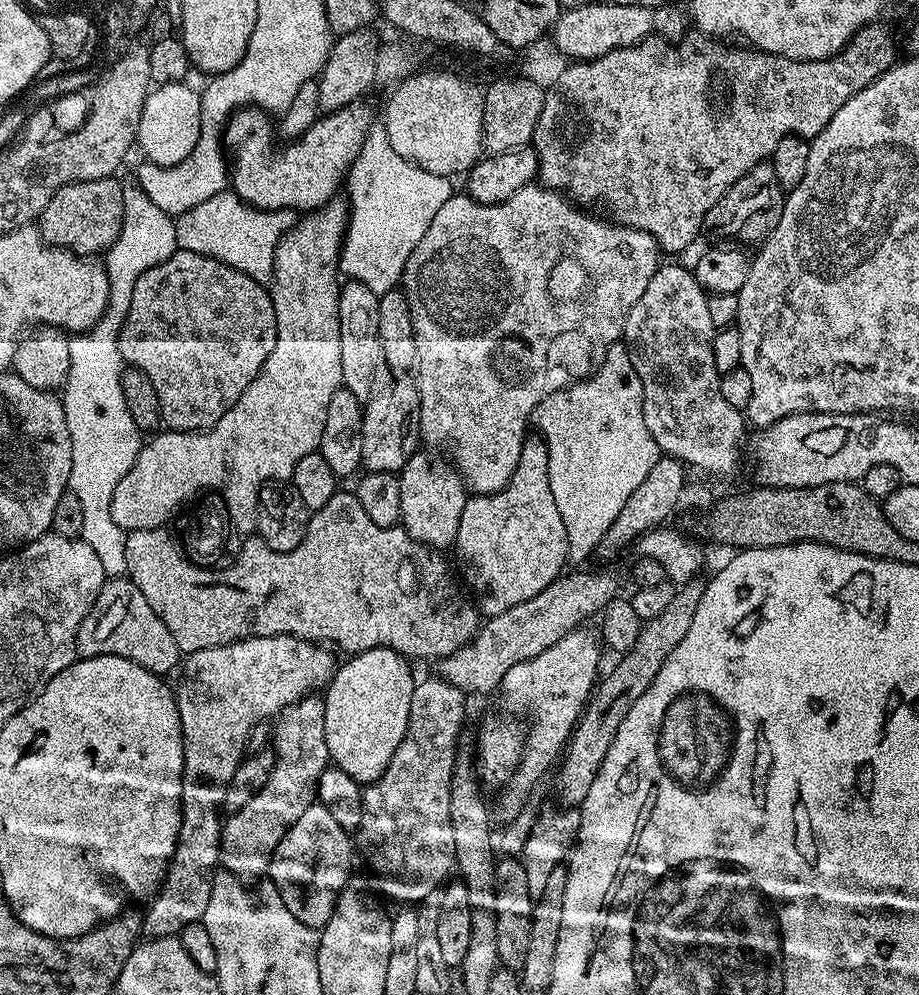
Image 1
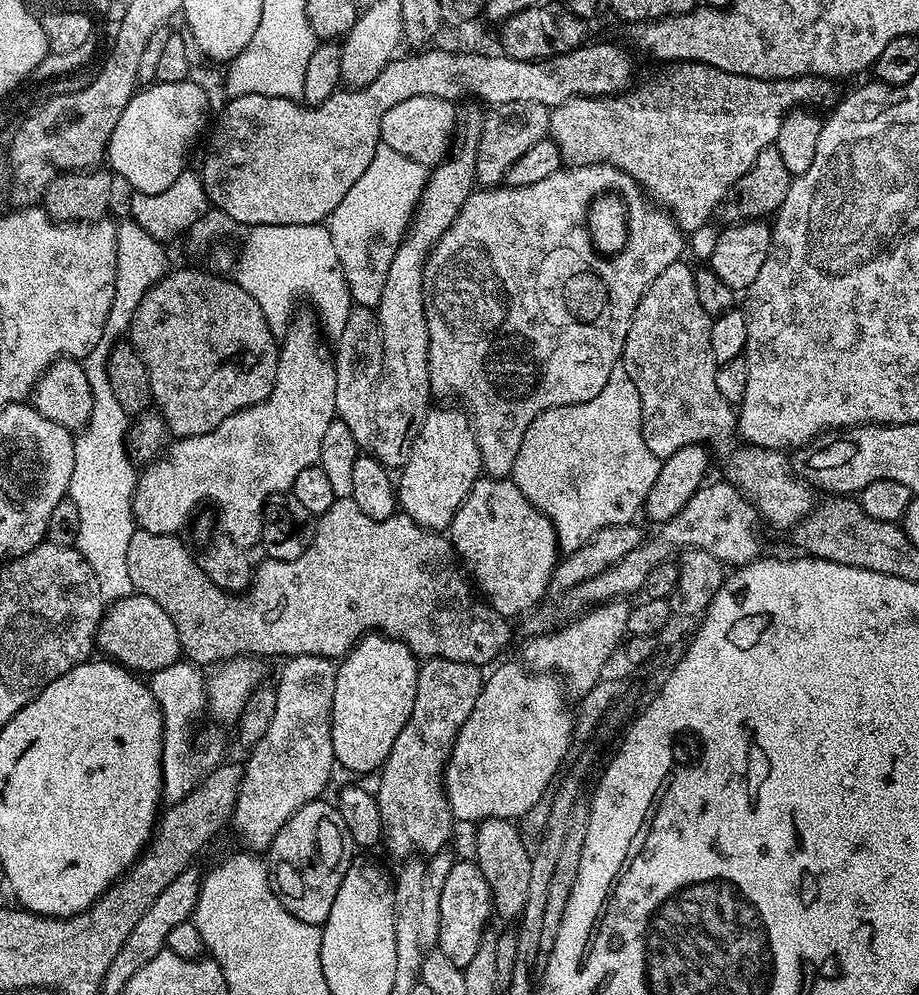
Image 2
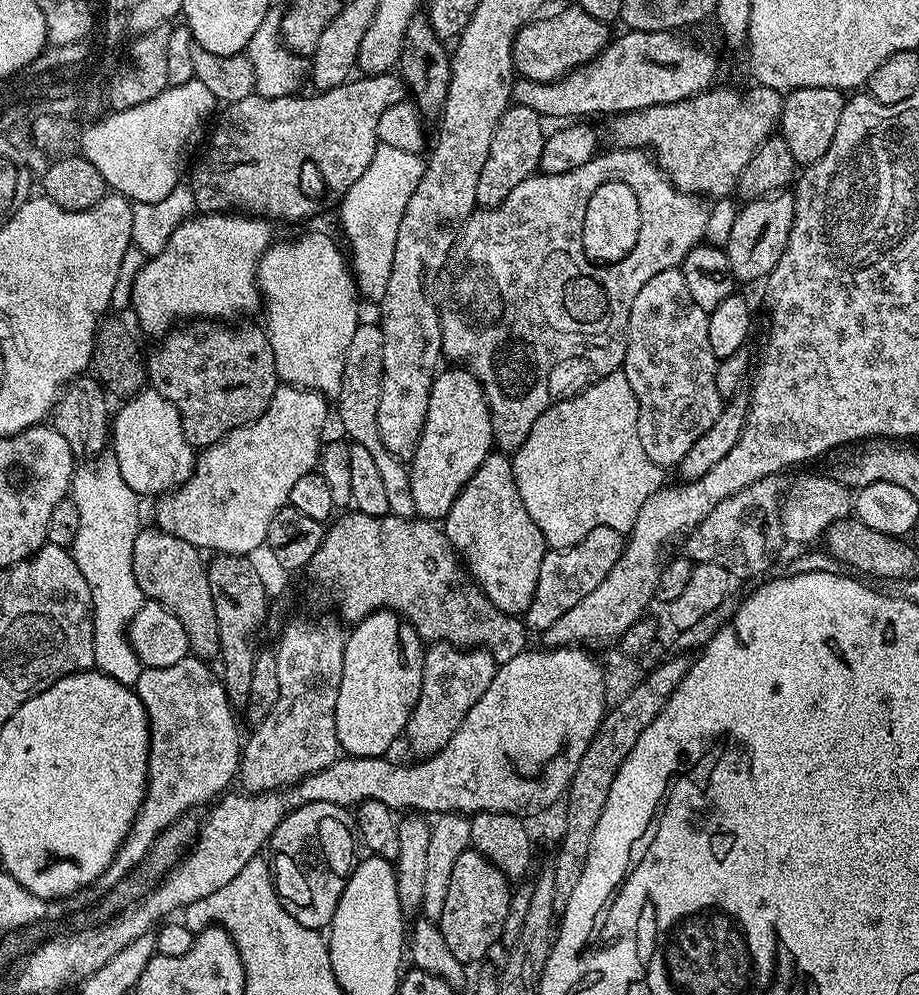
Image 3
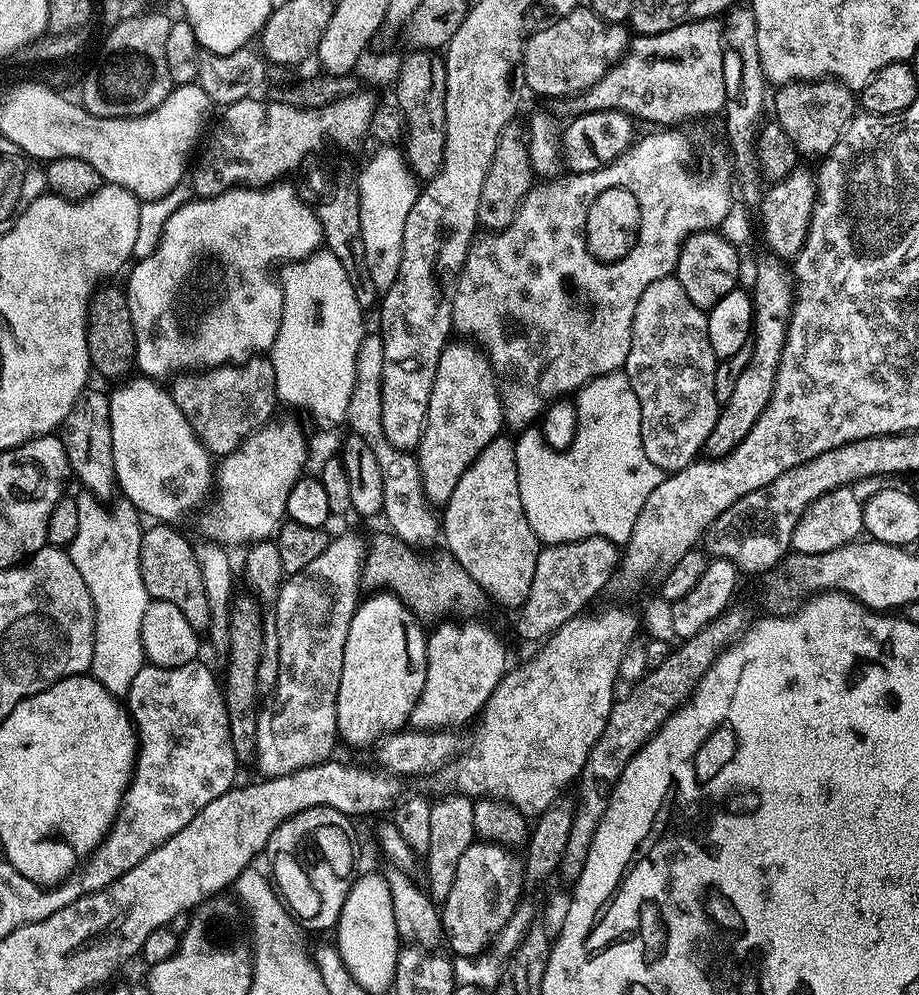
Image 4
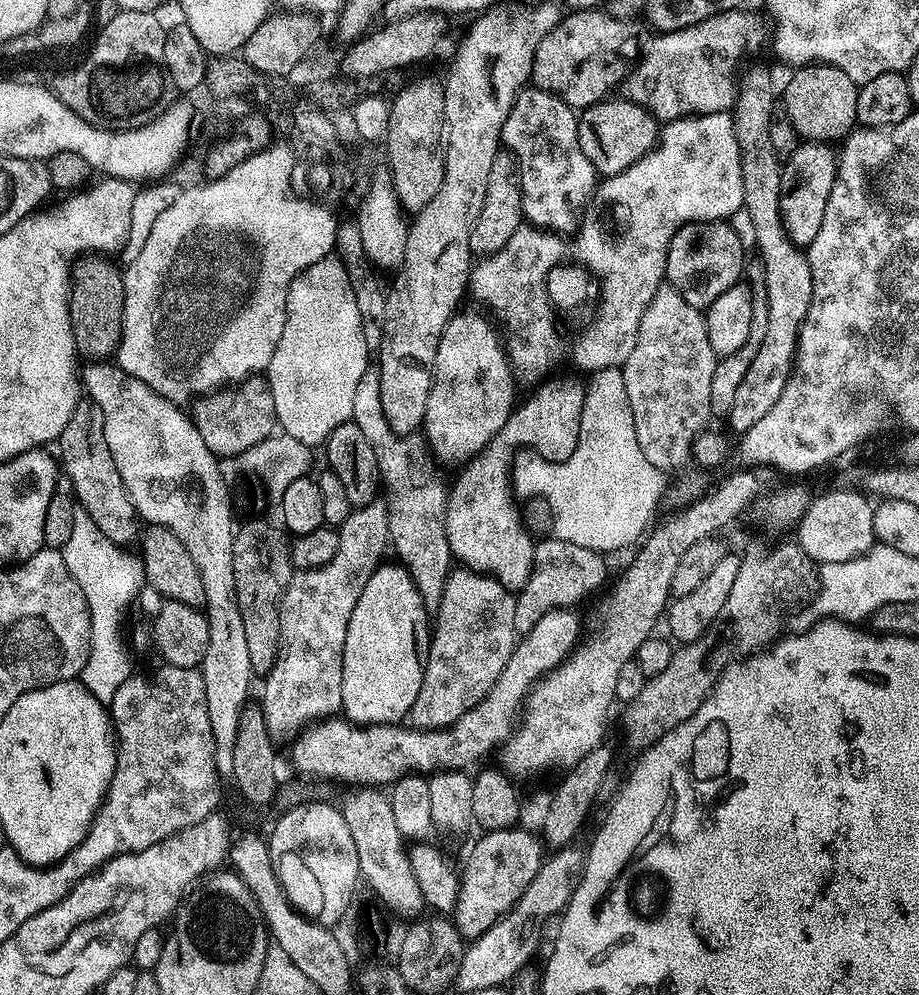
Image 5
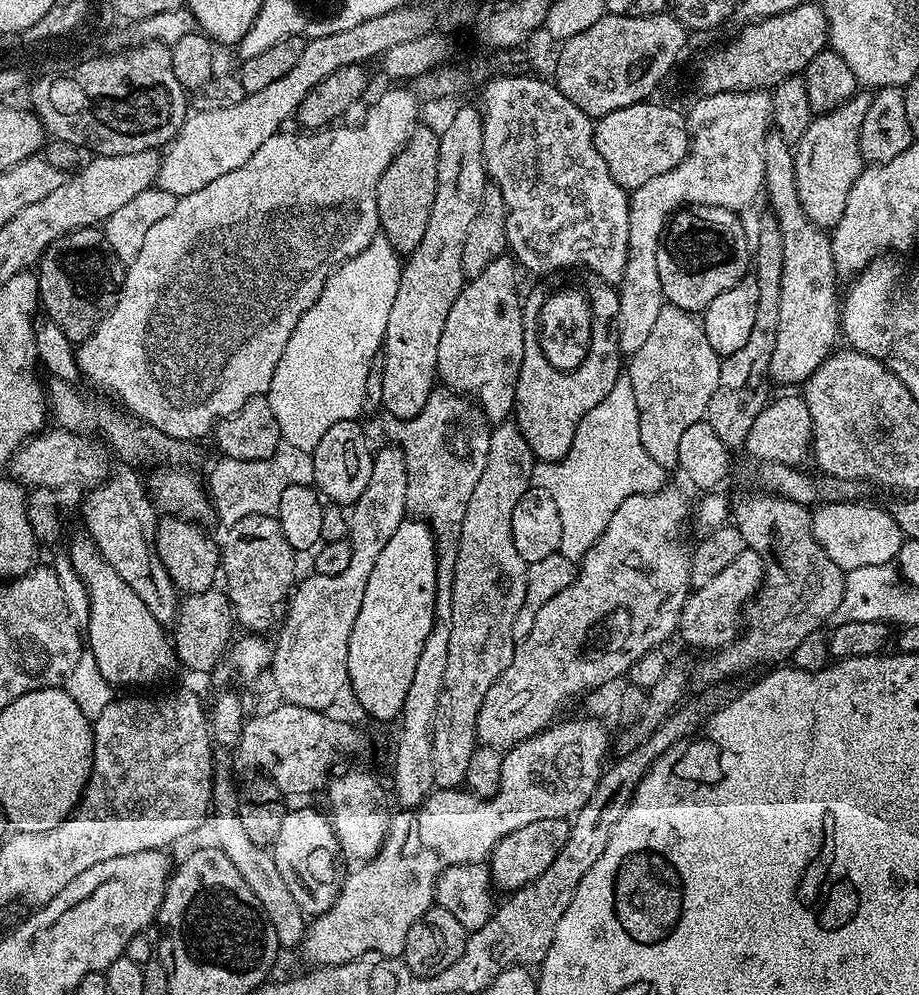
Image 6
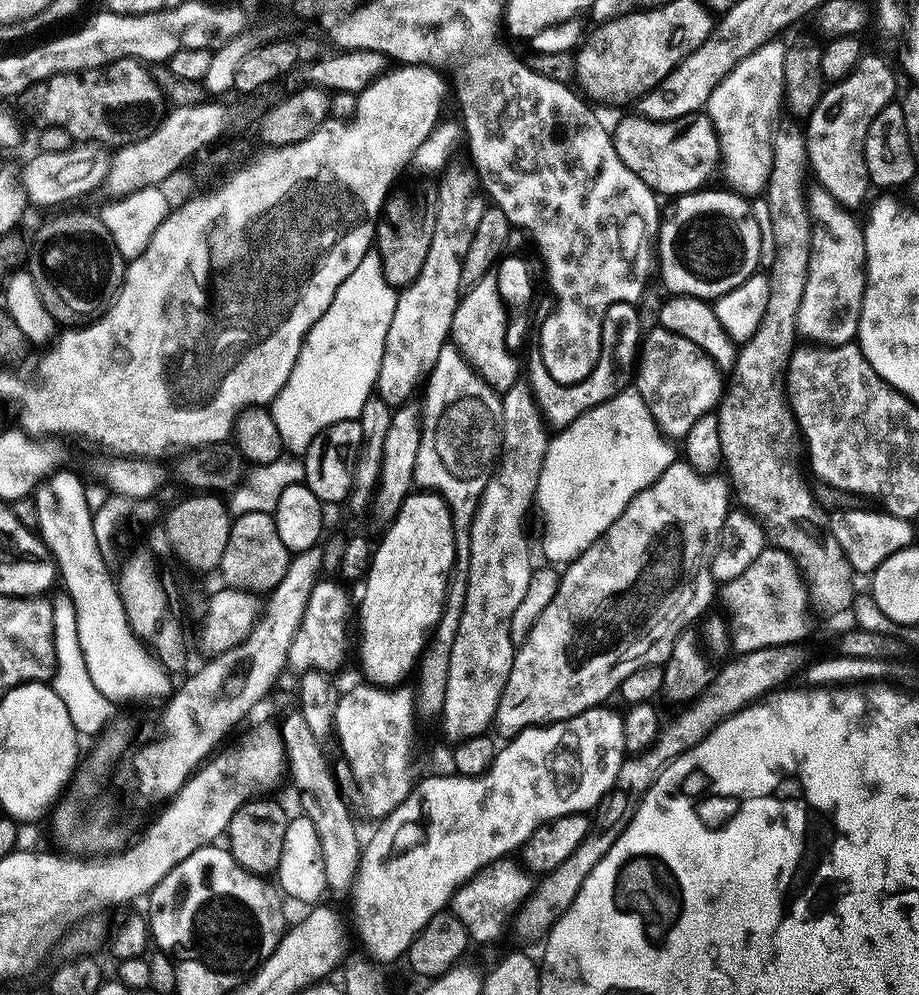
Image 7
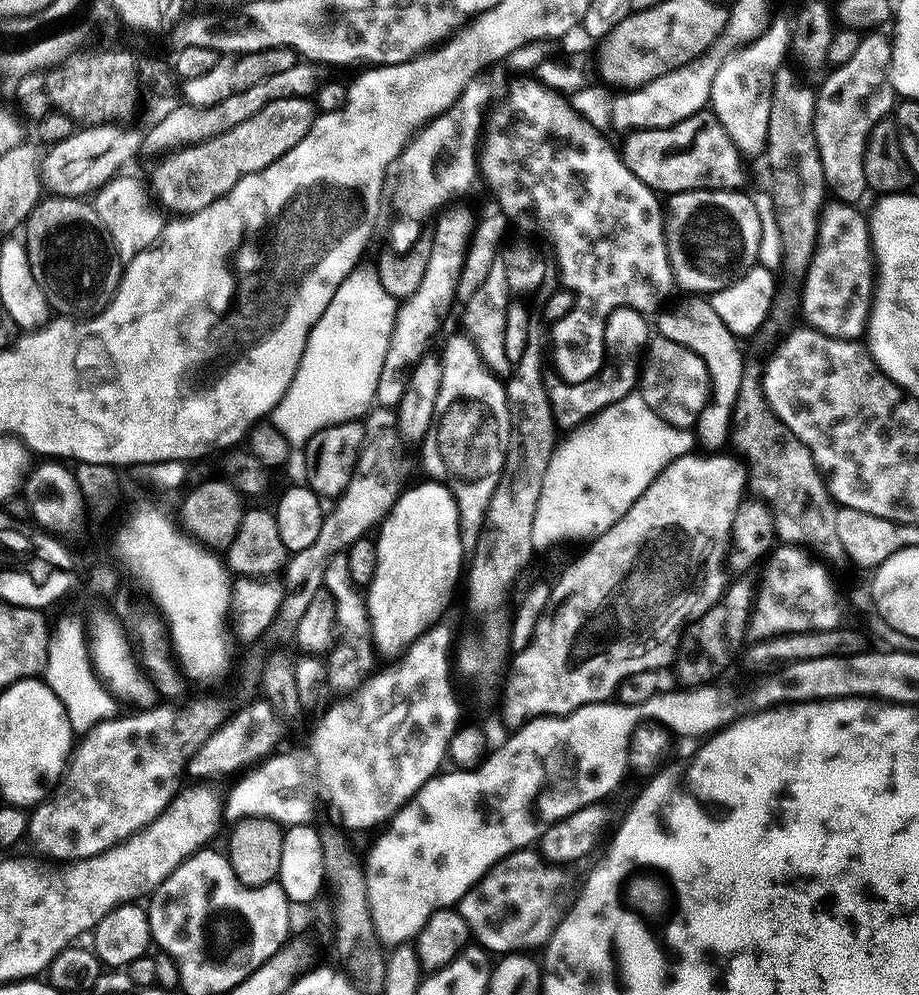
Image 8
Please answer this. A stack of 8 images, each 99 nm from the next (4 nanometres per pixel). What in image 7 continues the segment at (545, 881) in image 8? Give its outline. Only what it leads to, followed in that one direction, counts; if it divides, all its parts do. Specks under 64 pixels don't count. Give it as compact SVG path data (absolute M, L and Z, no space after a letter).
M512 858L495 860L490 862L482 870L478 870L478 874L470 877L461 888L457 888L452 896L450 910L458 918L458 922L462 922L462 926L466 926L469 941L480 944L488 944L491 940L496 940L504 932L504 927L513 923L514 917L520 910L521 904L528 899L534 887L533 877L530 875L523 863L512 861Z

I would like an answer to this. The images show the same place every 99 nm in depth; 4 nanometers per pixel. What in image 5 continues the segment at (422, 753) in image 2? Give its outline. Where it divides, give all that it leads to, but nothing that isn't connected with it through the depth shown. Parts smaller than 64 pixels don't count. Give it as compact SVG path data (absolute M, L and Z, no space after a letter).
M463 566L453 567L446 578L446 590L442 590L442 606L438 606L434 614L434 629L430 634L432 642L426 646L422 690L418 690L418 698L410 713L411 727L425 730L449 728L458 722L458 718L462 718L462 714L466 714L466 710L484 700L494 682L498 682L498 674L502 674L506 662L510 662L510 654L518 643L514 626L515 605L513 589L502 586L492 576Z

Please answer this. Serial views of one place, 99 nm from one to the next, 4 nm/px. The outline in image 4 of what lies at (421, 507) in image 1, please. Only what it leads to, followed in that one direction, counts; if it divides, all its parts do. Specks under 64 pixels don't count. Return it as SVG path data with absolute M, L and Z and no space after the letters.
M462 343L466 344L445 344L438 358L424 436L418 449L423 486L434 506L447 504L450 494L454 494L454 486L458 486L458 478L466 474L474 458L478 458L505 427L504 404L500 400L500 382L495 369L475 343Z

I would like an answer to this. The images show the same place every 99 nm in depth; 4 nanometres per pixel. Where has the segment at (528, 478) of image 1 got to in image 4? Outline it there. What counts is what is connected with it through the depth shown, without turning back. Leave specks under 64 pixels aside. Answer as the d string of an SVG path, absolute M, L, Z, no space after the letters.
M507 434L496 436L474 458L474 462L458 478L458 486L454 486L454 494L450 494L447 504L442 508L442 540L448 543L447 551L478 582L485 593L498 600L502 607L519 610L524 599L530 594L530 582L534 582L534 566L538 566L538 554L541 543L534 530L530 530L530 522L526 522L526 514L522 510L522 502L518 494L518 470L516 469L516 445L513 437Z

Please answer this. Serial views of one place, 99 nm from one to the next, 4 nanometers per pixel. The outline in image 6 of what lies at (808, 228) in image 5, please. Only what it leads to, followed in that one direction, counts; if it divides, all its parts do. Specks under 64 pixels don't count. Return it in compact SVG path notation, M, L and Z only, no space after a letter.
M857 91L848 101L829 112L813 115L806 134L794 146L794 174L802 210L816 223L816 227L831 229L846 210L846 198L866 167L860 152L860 131L866 122L872 96L867 91Z

